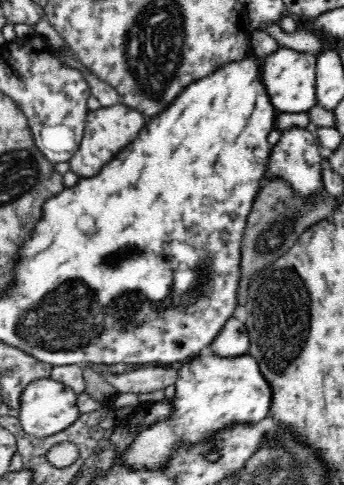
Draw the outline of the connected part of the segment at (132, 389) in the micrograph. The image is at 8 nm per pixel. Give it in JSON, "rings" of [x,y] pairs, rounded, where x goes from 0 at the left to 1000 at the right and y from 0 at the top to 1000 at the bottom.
{"rings":[[[436,755],[424,761],[392,761],[358,773],[308,773],[320,794],[337,798],[343,810],[448,810],[477,804],[488,794],[512,792],[520,765],[477,755]]]}

